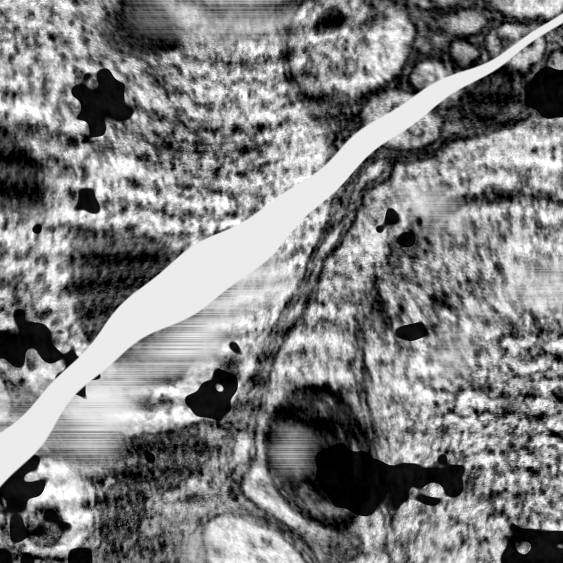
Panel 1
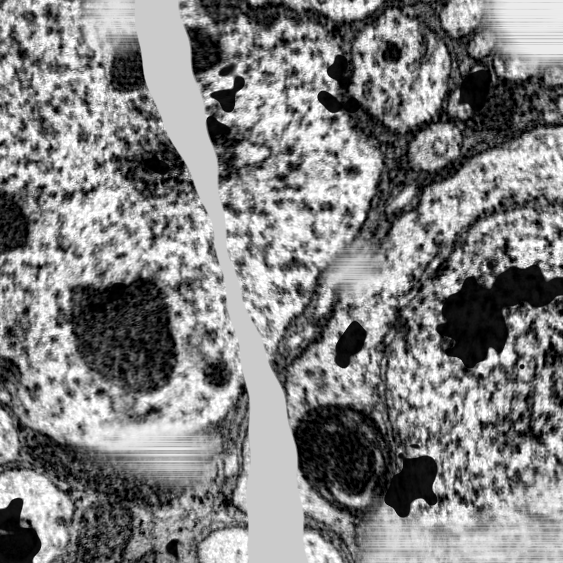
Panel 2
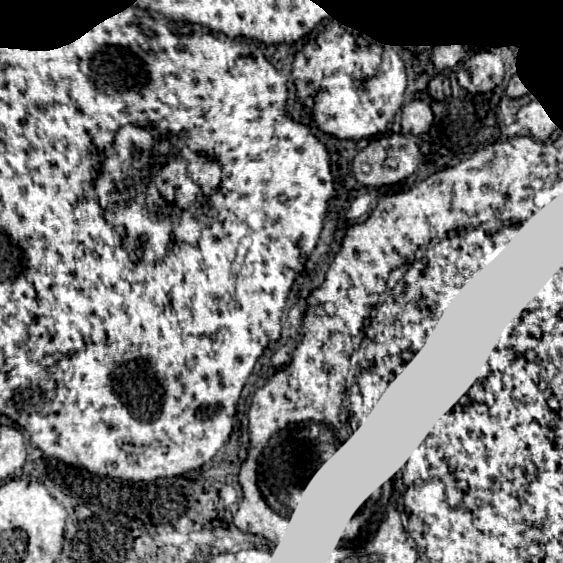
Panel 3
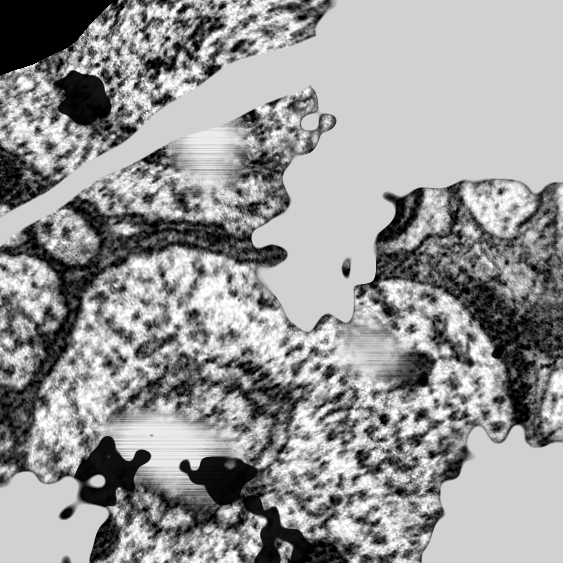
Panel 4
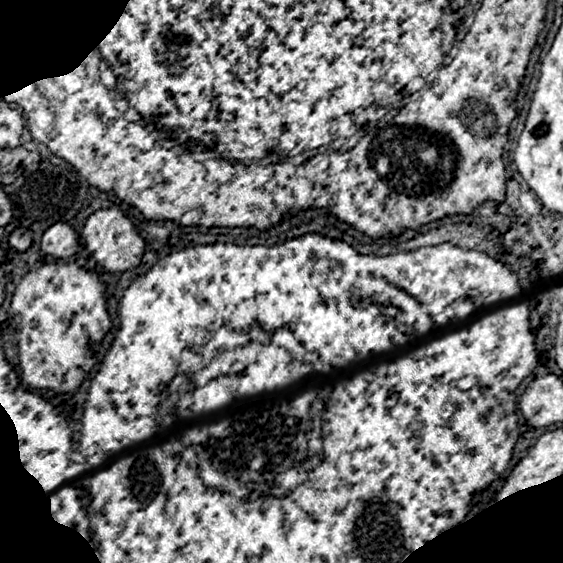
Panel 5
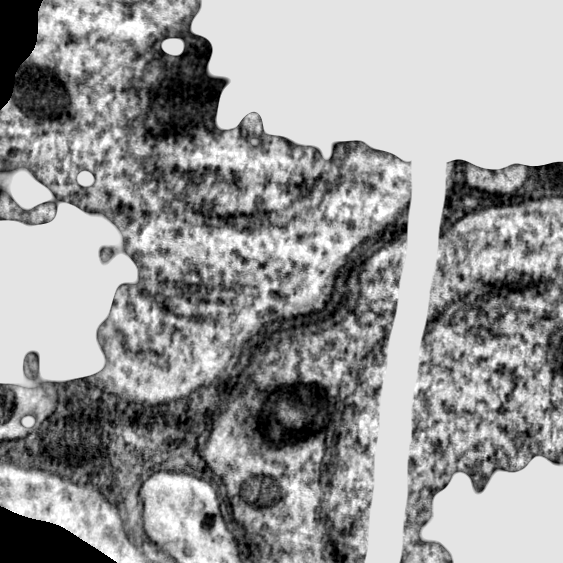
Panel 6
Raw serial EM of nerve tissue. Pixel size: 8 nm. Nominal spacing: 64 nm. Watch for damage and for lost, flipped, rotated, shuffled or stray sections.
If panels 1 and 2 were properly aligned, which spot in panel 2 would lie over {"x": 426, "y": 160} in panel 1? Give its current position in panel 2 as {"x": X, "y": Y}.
{"x": 450, "y": 180}

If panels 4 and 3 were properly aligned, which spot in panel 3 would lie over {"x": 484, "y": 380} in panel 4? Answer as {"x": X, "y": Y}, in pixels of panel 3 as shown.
{"x": 100, "y": 455}

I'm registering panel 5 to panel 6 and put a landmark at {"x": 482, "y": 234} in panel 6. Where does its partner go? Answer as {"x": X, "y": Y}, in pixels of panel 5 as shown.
{"x": 163, "y": 194}

